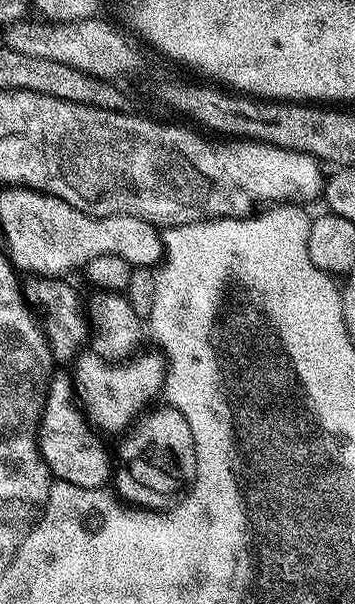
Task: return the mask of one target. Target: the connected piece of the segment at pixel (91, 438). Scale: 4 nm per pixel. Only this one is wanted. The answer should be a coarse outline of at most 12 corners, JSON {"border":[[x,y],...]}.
{"border":[[54,370],[39,428],[54,480],[105,487],[109,451]]}

